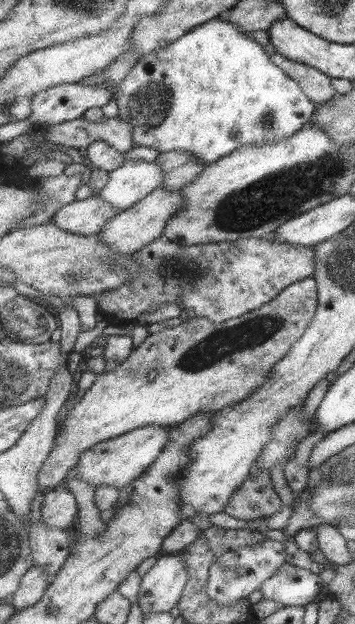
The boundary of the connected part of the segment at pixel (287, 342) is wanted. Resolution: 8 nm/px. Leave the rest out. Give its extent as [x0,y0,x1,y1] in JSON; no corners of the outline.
[40,276,319,489]

